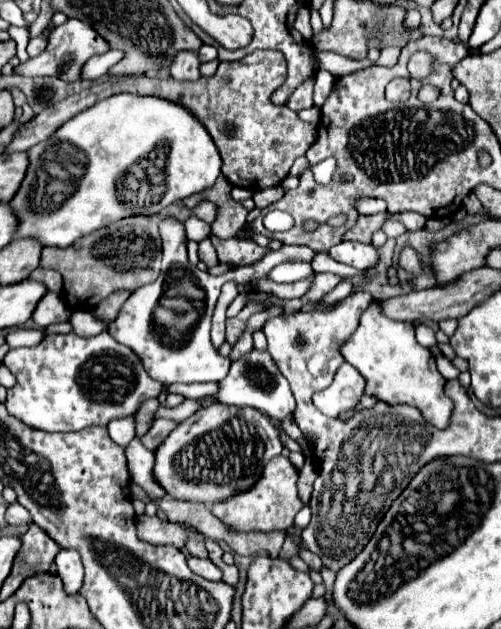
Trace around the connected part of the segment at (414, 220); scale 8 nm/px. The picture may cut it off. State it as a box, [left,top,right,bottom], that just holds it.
[387,212,425,230]

